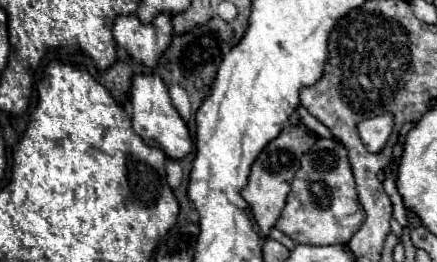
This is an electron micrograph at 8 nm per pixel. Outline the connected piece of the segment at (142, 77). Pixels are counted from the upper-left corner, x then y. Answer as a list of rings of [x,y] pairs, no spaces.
[[[136,73],[132,79],[132,91],[130,91],[130,103],[132,103],[132,125],[134,131],[152,147],[160,147],[170,159],[182,159],[192,151],[192,139],[190,131],[172,105],[172,99],[168,95],[168,87],[162,81],[160,75],[154,73]]]

